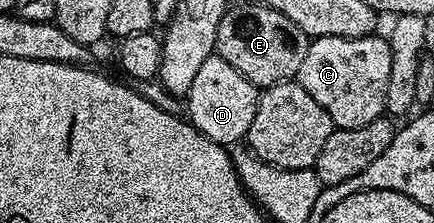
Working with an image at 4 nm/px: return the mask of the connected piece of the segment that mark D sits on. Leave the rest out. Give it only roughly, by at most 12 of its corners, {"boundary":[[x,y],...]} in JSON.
{"boundary":[[213,55],[186,94],[206,139],[247,138],[257,86]]}

